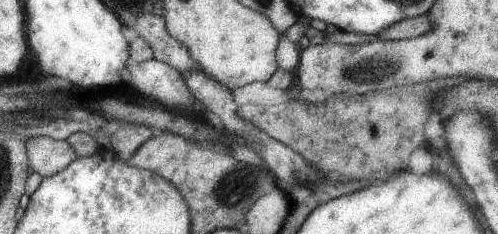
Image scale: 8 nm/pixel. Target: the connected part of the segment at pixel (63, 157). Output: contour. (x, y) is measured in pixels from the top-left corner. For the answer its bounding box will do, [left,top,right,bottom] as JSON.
[27,136,76,179]

